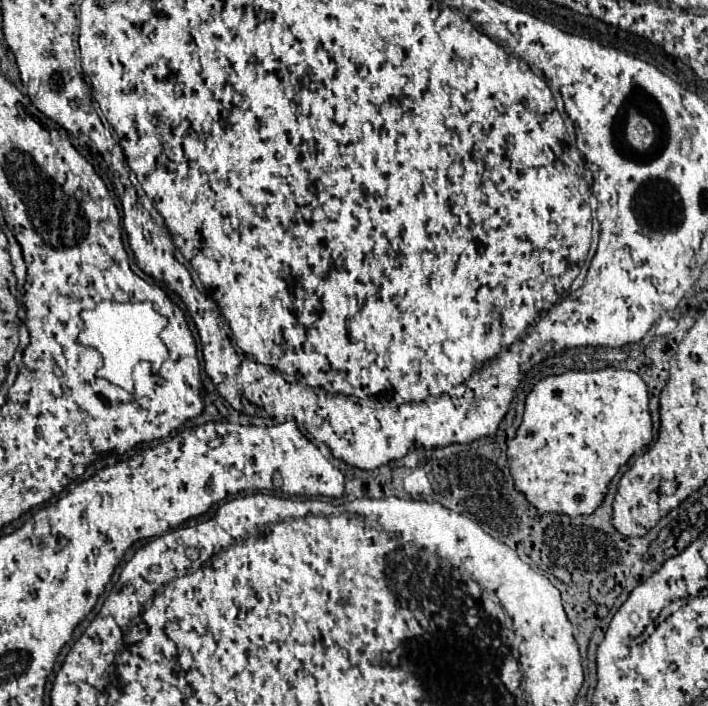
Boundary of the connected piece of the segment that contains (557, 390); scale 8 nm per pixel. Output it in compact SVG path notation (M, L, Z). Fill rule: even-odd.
M601 369L601 371L567 371L563 375L555 375L555 377L547 377L543 381L539 381L533 391L529 393L527 401L525 401L525 415L523 415L523 423L517 429L517 435L513 441L509 441L509 465L511 465L511 475L515 477L515 487L527 497L527 501L531 501L539 513L567 513L569 517L577 517L579 513L593 513L595 505L599 505L599 501L603 501L603 493L607 491L609 481L615 477L615 473L619 471L619 467L623 463L627 463L627 459L637 453L641 447L645 447L651 441L651 415L649 415L649 395L647 395L647 385L645 381L633 373L633 371L621 371L621 369Z

